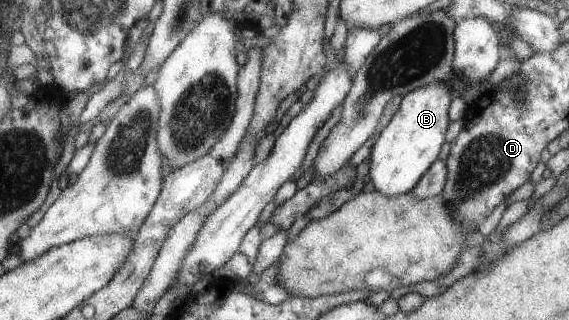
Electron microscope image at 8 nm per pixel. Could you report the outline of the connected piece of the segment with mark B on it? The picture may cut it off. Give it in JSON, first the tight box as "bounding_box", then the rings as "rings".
{"bounding_box":[369,82,452,197],"rings":[[[442,82],[424,85],[403,97],[399,110],[371,149],[369,181],[380,195],[396,197],[412,192],[437,162],[450,127],[452,99],[452,89]]]}

